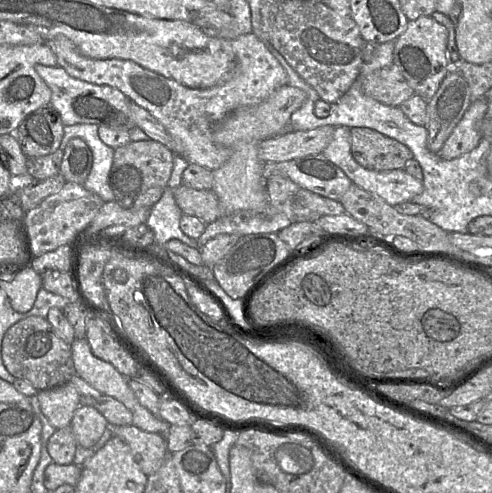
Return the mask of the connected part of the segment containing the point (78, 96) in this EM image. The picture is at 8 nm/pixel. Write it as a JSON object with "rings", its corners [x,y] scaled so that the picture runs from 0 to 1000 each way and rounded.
{"rings":[[[73,132],[71,144],[102,178],[106,187],[102,209],[130,256],[189,252],[254,266],[274,260],[262,219],[266,203],[242,183],[150,158],[120,134]]]}

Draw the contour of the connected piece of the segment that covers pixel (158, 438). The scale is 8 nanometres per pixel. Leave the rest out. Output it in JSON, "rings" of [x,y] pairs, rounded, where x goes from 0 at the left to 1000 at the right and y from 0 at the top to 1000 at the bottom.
{"rings":[[[270,862],[226,864],[226,876],[262,905],[272,935],[297,966],[325,951],[341,917],[339,895],[327,880],[297,876]]]}

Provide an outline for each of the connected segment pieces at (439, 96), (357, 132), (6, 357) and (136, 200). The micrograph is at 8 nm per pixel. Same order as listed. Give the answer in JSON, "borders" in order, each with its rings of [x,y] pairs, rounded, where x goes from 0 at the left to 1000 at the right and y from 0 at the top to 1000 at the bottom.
{"borders":[[[[913,144],[884,193],[868,205],[868,296],[878,310],[894,308],[957,207],[957,185],[943,154]]],[[[742,258],[711,260],[711,296],[722,327],[758,347],[821,343],[841,318],[821,292]]],[[[53,641],[12,671],[2,722],[22,761],[55,771],[77,793],[124,783],[154,761],[142,700],[112,675],[96,645],[81,641]]],[[[299,282],[266,286],[232,304],[232,323],[222,355],[222,371],[234,408],[250,422],[283,424],[311,418],[341,381],[341,367],[358,312],[335,294]]]]}

